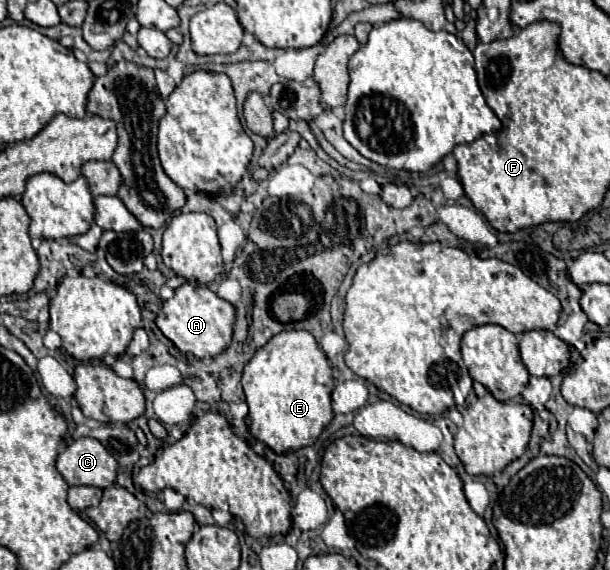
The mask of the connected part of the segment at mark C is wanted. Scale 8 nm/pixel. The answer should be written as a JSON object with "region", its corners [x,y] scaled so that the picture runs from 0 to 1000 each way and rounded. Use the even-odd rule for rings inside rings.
{"region":[[[128,768],[92,807],[95,828],[115,853],[184,853],[190,842],[190,807],[157,768]]]}

